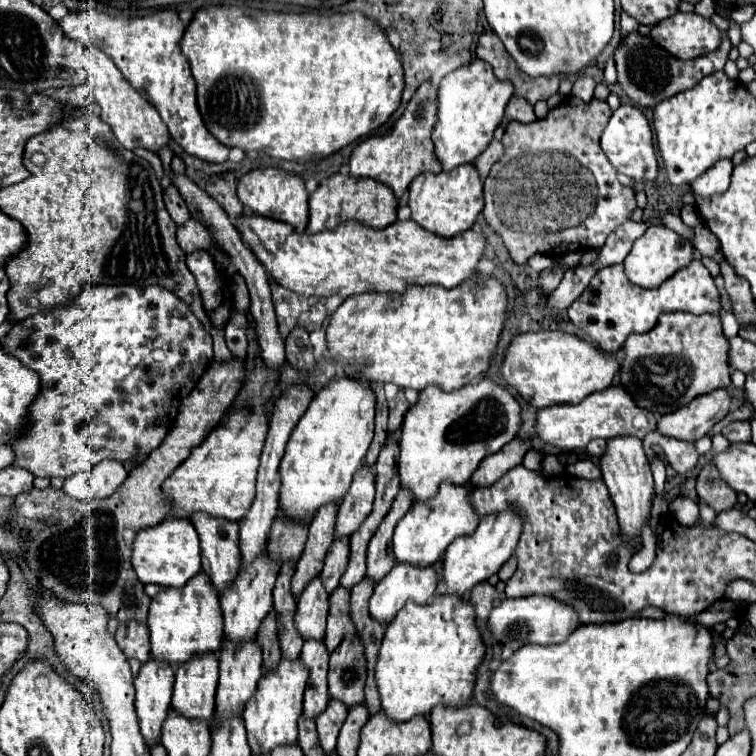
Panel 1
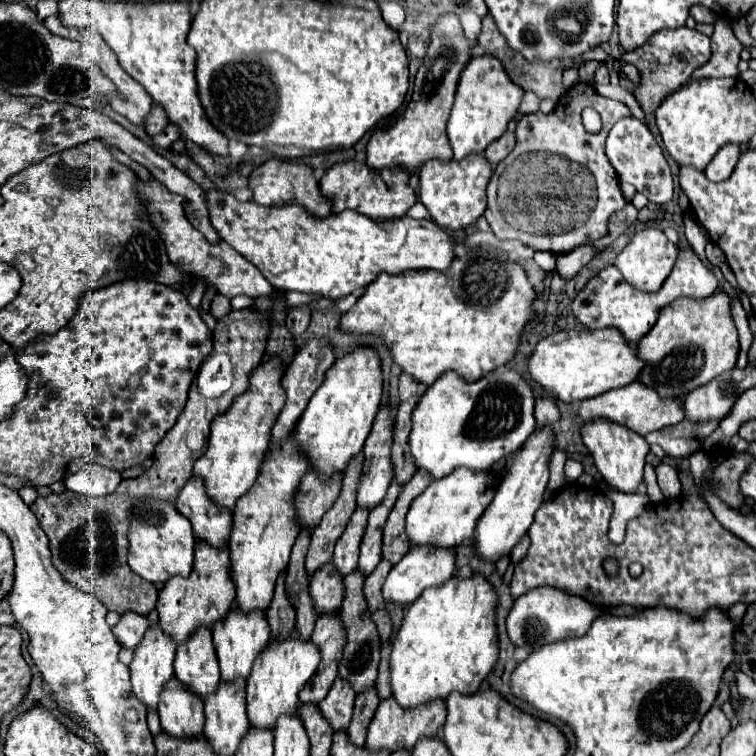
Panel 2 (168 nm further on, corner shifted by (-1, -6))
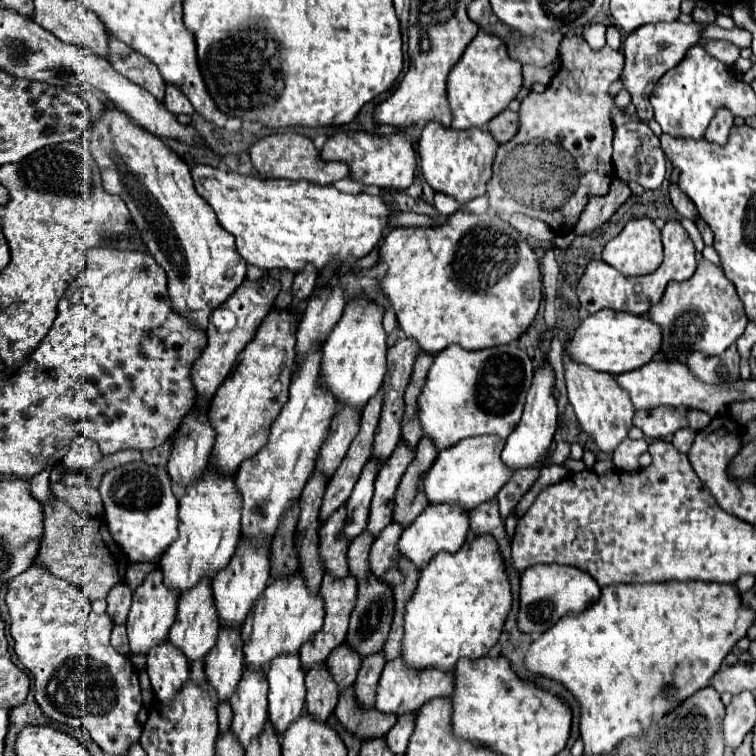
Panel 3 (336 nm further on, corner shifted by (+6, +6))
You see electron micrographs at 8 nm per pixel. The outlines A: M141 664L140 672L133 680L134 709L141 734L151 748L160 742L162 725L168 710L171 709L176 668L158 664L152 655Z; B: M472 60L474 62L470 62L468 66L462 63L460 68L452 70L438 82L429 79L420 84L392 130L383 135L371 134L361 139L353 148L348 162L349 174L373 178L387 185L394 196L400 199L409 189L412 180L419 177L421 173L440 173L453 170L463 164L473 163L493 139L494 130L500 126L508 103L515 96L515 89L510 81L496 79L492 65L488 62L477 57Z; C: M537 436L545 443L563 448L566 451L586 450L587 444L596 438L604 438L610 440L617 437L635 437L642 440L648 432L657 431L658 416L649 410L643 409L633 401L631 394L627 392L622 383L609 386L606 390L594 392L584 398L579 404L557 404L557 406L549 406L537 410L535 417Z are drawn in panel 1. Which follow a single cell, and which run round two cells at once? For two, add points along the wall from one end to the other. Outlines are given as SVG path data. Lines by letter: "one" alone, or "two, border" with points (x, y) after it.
A: one
B: two, border (438, 82), (436, 89), (436, 121), (430, 136), (435, 156), (443, 170)
C: one

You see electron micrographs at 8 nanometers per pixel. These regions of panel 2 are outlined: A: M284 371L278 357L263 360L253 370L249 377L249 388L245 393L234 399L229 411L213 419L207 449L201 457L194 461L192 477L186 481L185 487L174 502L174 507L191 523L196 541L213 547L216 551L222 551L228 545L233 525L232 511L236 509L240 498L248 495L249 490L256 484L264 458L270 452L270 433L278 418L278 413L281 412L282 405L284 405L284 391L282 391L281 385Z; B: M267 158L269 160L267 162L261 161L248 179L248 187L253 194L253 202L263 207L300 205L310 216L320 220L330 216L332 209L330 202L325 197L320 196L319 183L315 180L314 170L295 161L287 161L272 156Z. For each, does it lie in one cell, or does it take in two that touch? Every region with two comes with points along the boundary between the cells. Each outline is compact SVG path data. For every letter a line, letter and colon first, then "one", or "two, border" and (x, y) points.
A: two, border (192, 477), (201, 483), (207, 498), (215, 506), (231, 511)
B: one

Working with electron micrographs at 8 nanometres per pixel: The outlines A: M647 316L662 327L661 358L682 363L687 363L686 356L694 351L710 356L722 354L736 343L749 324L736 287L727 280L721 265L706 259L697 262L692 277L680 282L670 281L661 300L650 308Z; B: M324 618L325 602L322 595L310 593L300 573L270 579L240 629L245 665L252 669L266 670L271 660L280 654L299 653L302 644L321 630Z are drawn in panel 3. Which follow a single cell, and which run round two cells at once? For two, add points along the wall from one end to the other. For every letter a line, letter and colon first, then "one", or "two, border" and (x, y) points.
A: one
B: one

